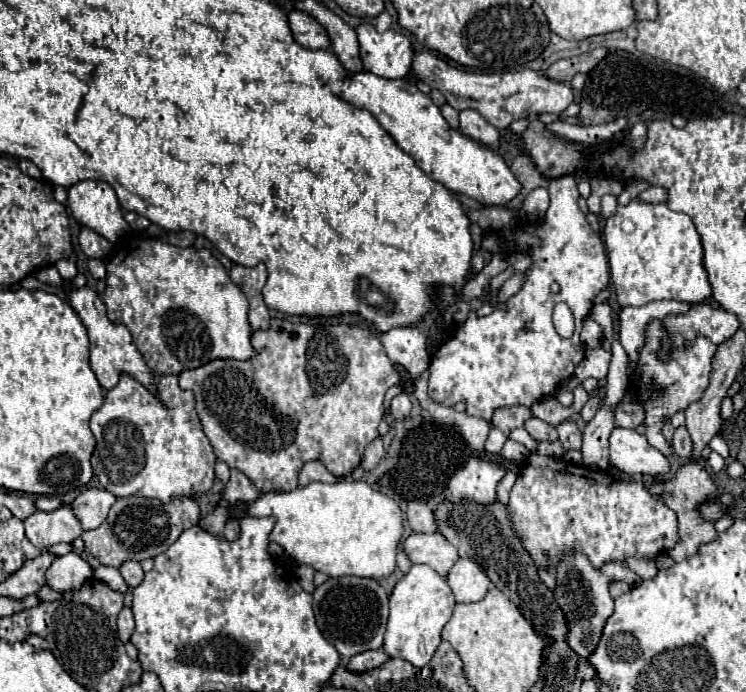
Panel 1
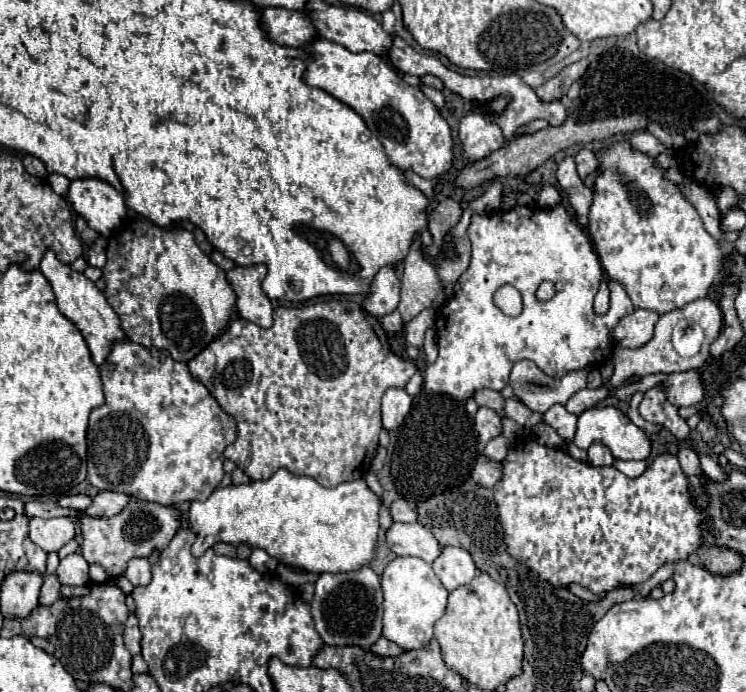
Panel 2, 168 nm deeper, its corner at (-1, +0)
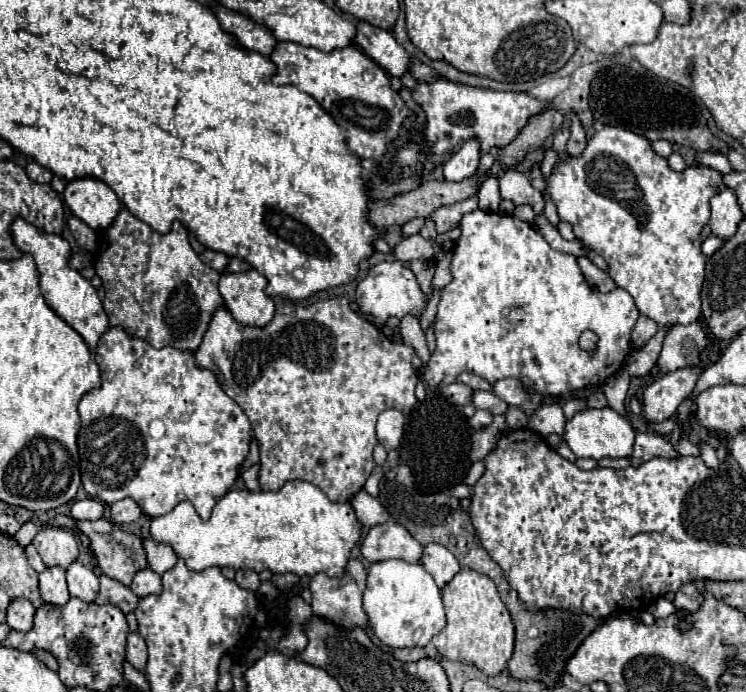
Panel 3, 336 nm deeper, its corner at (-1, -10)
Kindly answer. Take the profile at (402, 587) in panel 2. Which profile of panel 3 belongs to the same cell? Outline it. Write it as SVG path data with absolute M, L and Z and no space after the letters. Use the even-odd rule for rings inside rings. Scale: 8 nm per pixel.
M402 560L376 562L370 566L364 590L364 610L374 634L390 648L424 648L432 636L446 626L444 604L434 578L422 564L408 564Z

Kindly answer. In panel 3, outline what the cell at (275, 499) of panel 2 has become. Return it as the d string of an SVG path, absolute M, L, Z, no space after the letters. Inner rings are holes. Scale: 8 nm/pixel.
M288 480L276 492L230 490L214 506L212 516L208 520L202 520L190 502L180 502L172 512L152 520L150 534L156 542L172 544L176 554L182 556L186 566L194 572L200 572L210 566L230 566L234 570L250 568L254 572L262 572L264 568L268 568L274 574L292 572L298 576L314 576L318 572L324 572L330 578L338 578L342 576L342 572L346 572L346 564L352 558L352 550L360 540L362 524L350 502L330 502L326 494L314 484L304 480Z

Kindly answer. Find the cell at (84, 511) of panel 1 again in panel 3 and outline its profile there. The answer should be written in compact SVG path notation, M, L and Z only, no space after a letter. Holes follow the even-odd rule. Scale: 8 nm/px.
M124 498L120 502L114 502L108 506L110 510L110 520L114 524L124 524L124 522L136 522L142 516L142 510L138 508L138 504L130 498Z

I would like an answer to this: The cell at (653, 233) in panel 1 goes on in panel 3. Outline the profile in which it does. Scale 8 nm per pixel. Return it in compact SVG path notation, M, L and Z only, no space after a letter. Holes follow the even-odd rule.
M606 126L588 140L580 158L558 162L546 184L560 220L570 222L576 238L606 260L608 276L634 298L642 316L652 318L658 326L690 324L700 320L700 294L708 262L702 252L700 230L710 220L710 198L724 188L720 172L692 166L684 172L674 172L668 168L664 158L652 152L650 142L644 136L624 128ZM620 186L636 186L636 192L630 190L620 194Z

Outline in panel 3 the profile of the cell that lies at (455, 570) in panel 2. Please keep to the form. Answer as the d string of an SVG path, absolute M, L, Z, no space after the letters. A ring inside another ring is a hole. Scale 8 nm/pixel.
M442 544L424 546L422 566L430 572L430 576L438 584L438 588L444 588L462 570L462 566L454 558L454 554L448 548L444 548Z

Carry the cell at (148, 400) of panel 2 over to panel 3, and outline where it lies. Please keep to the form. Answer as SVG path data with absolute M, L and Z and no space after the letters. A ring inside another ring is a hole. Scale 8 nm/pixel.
M110 328L102 340L100 340L100 346L96 348L96 362L100 366L100 376L102 376L102 386L98 390L92 390L88 392L82 400L80 400L80 406L78 406L78 412L80 412L80 418L82 418L82 426L80 426L80 432L78 432L78 450L80 450L80 472L82 472L82 486L84 490L88 492L88 496L92 498L98 498L102 500L104 504L112 504L112 502L118 502L118 500L124 500L124 498L132 498L144 514L148 516L164 516L166 512L170 512L170 508L174 508L174 504L180 504L182 500L190 500L196 508L196 512L200 514L202 520L208 520L210 514L212 514L212 508L214 504L228 492L228 488L234 484L234 480L238 478L238 468L242 464L242 460L246 458L248 454L248 448L250 448L250 440L246 438L246 434L250 434L250 422L246 418L246 414L240 410L240 406L228 398L222 388L218 386L216 382L216 376L210 372L210 370L202 370L196 366L194 362L194 354L190 352L180 352L180 350L174 350L174 348L162 348L162 350L156 350L152 348L148 342L140 340L140 338L130 338L122 328ZM152 420L164 420L166 424L166 434L158 440L154 440L150 434L148 434L148 426Z

